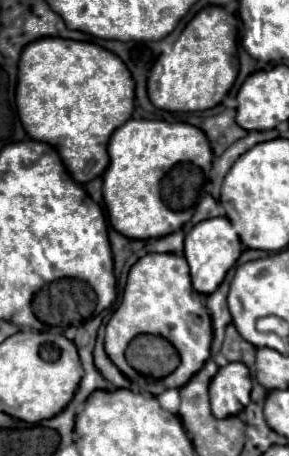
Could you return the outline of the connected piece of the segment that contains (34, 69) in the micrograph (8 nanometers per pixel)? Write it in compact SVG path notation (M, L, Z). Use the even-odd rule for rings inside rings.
M41 38L25 46L19 62L17 112L33 140L53 144L75 182L85 184L101 176L109 164L107 142L115 128L133 114L135 82L113 52L65 38Z

